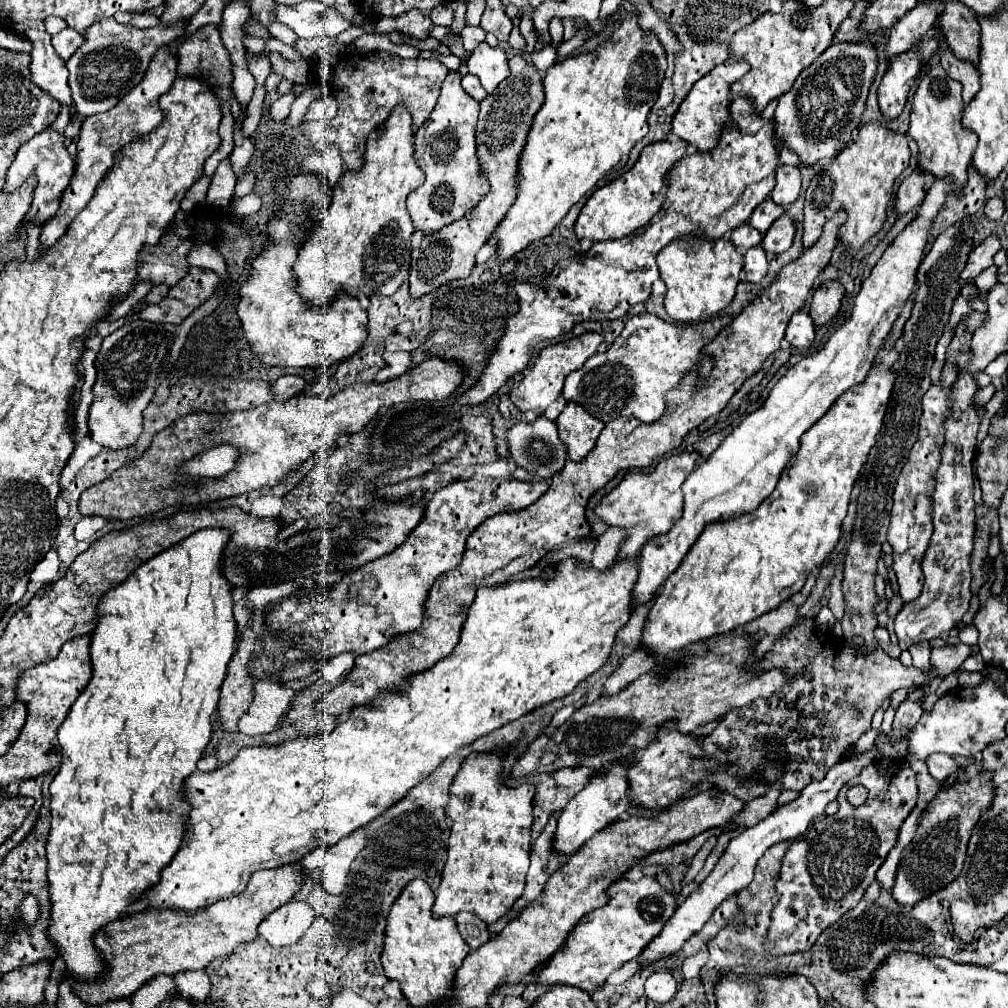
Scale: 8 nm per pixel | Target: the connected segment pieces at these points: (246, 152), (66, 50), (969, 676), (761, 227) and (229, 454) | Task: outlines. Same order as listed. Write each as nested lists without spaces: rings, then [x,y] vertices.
[[[237,129],[233,135],[235,135],[235,149],[231,153],[231,163],[233,163],[235,173],[241,175],[243,169],[245,169],[245,165],[249,163],[249,157],[253,155],[253,149],[255,147],[253,147],[253,139],[243,137],[241,129]]]
[[[63,29],[61,33],[57,33],[57,35],[53,37],[55,53],[57,53],[63,61],[67,61],[67,59],[75,53],[75,49],[79,49],[81,43],[83,43],[83,37],[81,37],[77,31],[73,31],[73,29]]]
[[[969,671],[959,673],[959,685],[961,687],[973,687],[975,683],[981,683],[983,679],[985,679],[985,673],[969,673]]]
[[[765,199],[765,201],[753,211],[749,223],[751,223],[751,227],[755,227],[761,235],[765,235],[765,233],[769,231],[769,227],[773,225],[773,221],[777,221],[783,213],[785,213],[783,207],[775,205],[771,199]]]
[[[219,445],[207,453],[201,453],[201,457],[187,461],[187,465],[183,465],[183,473],[191,477],[221,477],[235,467],[235,461],[237,449],[231,445]]]

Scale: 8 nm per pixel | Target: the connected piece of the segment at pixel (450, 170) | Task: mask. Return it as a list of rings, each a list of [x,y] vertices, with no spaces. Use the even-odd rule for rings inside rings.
[[[449,73],[443,81],[439,101],[427,119],[427,129],[421,125],[415,133],[415,161],[425,173],[423,185],[407,197],[407,209],[415,231],[423,231],[425,235],[437,233],[445,225],[473,211],[489,193],[489,181],[481,173],[475,147],[477,115],[479,103],[463,91],[461,75]]]

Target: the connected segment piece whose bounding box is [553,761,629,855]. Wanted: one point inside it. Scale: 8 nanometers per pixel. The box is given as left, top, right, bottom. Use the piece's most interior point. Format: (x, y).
(599, 803)

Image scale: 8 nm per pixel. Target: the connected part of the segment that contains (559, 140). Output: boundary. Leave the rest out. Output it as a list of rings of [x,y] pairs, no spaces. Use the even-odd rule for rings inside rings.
[[[637,17],[621,21],[613,37],[597,49],[597,55],[567,57],[547,69],[543,79],[545,101],[535,113],[531,131],[527,135],[523,153],[517,165],[517,199],[509,207],[507,215],[495,229],[495,255],[501,263],[519,251],[527,249],[533,241],[553,233],[567,211],[591,189],[599,185],[613,171],[621,171],[629,159],[633,145],[647,133],[647,115],[657,99],[663,73],[667,69],[667,57],[655,35],[643,33],[637,25]]]

